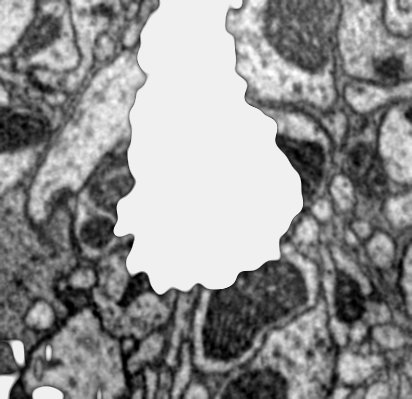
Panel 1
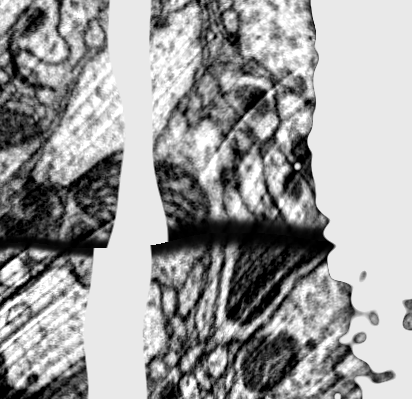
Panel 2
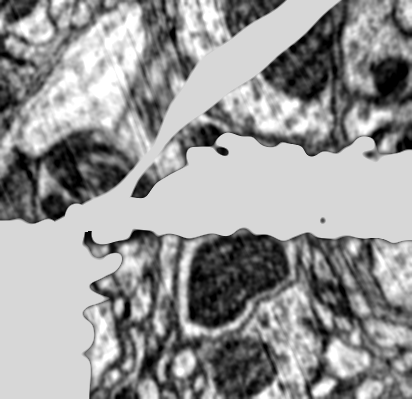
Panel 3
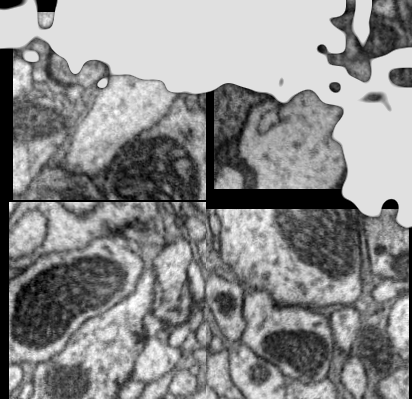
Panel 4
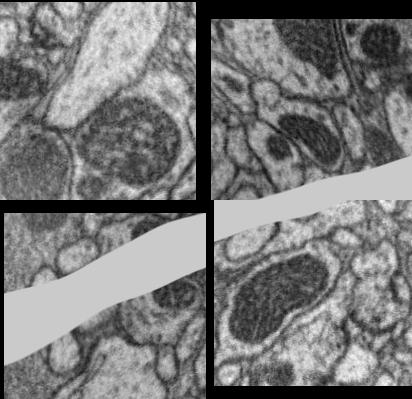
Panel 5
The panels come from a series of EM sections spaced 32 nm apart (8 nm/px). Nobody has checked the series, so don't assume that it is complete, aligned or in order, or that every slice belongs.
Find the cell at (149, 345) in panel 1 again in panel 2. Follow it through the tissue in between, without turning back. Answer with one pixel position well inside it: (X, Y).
(188, 298)

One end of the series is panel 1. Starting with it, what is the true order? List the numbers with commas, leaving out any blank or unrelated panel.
1, 3, 2, 4, 5

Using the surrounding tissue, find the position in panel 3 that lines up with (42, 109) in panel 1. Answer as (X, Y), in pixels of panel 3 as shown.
(11, 78)

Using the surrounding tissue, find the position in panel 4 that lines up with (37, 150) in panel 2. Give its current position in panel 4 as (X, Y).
(64, 141)

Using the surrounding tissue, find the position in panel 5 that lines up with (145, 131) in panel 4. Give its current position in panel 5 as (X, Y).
(122, 91)

